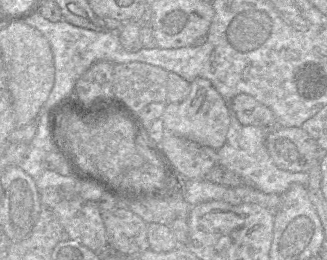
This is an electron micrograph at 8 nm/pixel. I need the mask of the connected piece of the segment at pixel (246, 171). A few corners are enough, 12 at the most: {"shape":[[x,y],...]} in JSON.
{"shape":[[231,110],[217,164],[245,185],[283,194],[307,186],[308,173],[285,171],[265,145],[270,128],[242,125]]}

